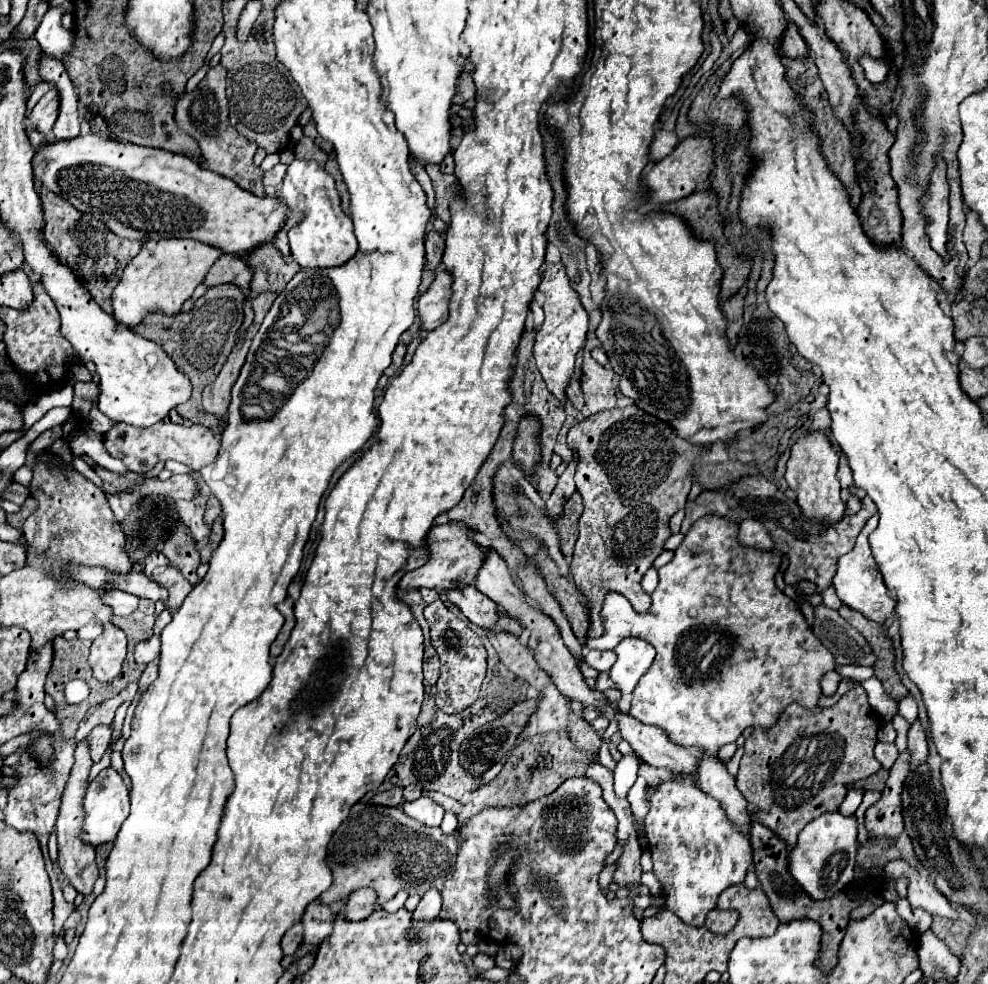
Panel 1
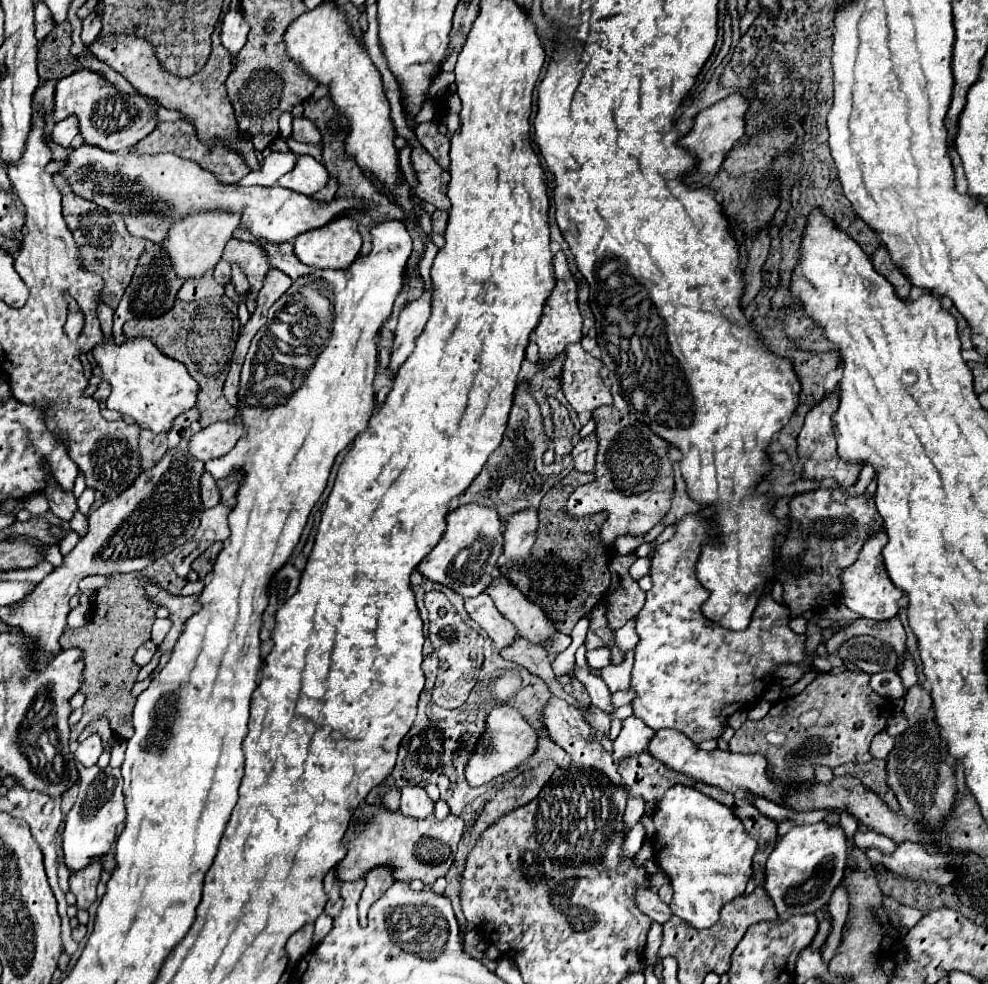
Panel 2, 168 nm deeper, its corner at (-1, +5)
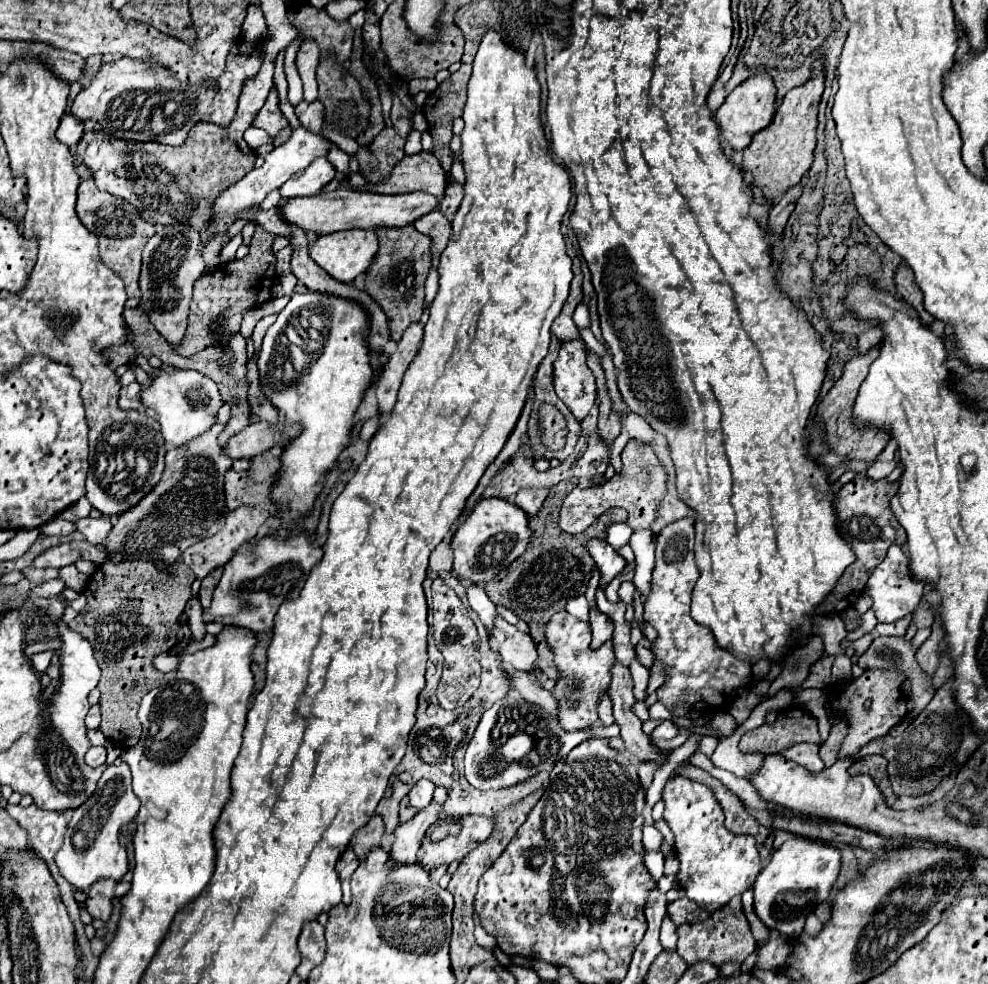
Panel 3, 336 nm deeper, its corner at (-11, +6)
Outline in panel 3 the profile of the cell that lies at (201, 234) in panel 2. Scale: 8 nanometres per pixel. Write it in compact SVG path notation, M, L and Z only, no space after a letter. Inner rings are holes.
M303 126L295 128L289 136L287 142L283 142L281 146L275 146L267 156L265 156L265 162L261 168L253 168L243 180L239 180L235 186L231 186L227 192L221 194L221 198L217 198L215 202L215 222L211 222L211 226L207 226L207 232L209 234L217 234L217 232L225 232L235 220L237 220L237 214L239 212L245 212L253 206L259 206L265 196L271 192L271 190L277 190L291 174L299 172L299 170L305 170L315 158L319 156L327 156L331 148L331 142L321 136L321 134L315 134Z

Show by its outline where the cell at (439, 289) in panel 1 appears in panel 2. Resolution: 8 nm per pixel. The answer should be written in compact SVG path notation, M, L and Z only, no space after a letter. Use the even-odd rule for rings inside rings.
M425 289L417 301L405 305L405 309L401 311L399 325L395 329L395 347L393 347L391 365L389 365L393 373L415 349L415 341L423 333L431 315L431 299L433 299L433 289Z

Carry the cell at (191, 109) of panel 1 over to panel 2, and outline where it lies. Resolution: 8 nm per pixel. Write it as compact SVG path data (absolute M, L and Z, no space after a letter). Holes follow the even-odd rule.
M219 29L213 31L213 49L211 49L207 65L199 73L195 73L187 79L173 77L165 69L161 69L155 59L153 47L149 47L149 43L145 43L143 39L139 39L135 35L111 35L111 37L105 37L103 41L95 41L89 49L97 59L105 61L109 67L119 71L139 93L157 99L165 109L179 111L185 119L189 119L195 125L197 137L207 147L215 147L215 145L227 147L229 145L231 151L235 151L237 155L243 157L243 161L247 163L247 167L251 171L261 169L261 163L255 157L253 139L245 139L241 135L233 107L227 97L225 79L231 71L231 55L219 41Z

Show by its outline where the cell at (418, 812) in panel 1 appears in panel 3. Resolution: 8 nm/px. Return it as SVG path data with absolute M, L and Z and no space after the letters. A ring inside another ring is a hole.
M419 780L413 788L411 788L411 792L409 792L409 802L411 802L411 806L415 806L417 810L423 810L423 806L427 806L427 802L431 802L433 800L433 784L429 782L429 780Z

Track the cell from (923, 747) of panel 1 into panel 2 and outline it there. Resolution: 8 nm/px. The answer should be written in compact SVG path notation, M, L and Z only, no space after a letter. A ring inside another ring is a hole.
M919 683L915 687L911 687L911 691L905 695L905 707L903 707L903 715L907 721L911 723L919 723L923 719L927 719L931 711L931 693L929 689L921 687Z

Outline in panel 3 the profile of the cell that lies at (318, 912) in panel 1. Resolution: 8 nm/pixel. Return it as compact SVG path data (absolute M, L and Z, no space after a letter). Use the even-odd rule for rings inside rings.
M347 846L347 850L341 854L339 862L337 862L337 872L339 872L339 880L343 884L343 902L351 902L351 888L349 888L349 878L355 872L355 868L359 866L359 858L355 856L355 852L351 850L351 846Z

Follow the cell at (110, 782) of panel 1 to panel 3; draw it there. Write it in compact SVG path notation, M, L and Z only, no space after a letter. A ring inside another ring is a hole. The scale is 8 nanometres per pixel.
M125 762L119 766L107 766L95 794L79 806L79 810L73 810L71 820L67 824L67 832L63 838L63 846L55 854L55 864L61 872L61 876L79 892L87 892L93 882L101 878L121 880L129 870L127 850L125 844L121 844L121 828L135 820L139 812L139 798L135 798L131 790L131 770Z

